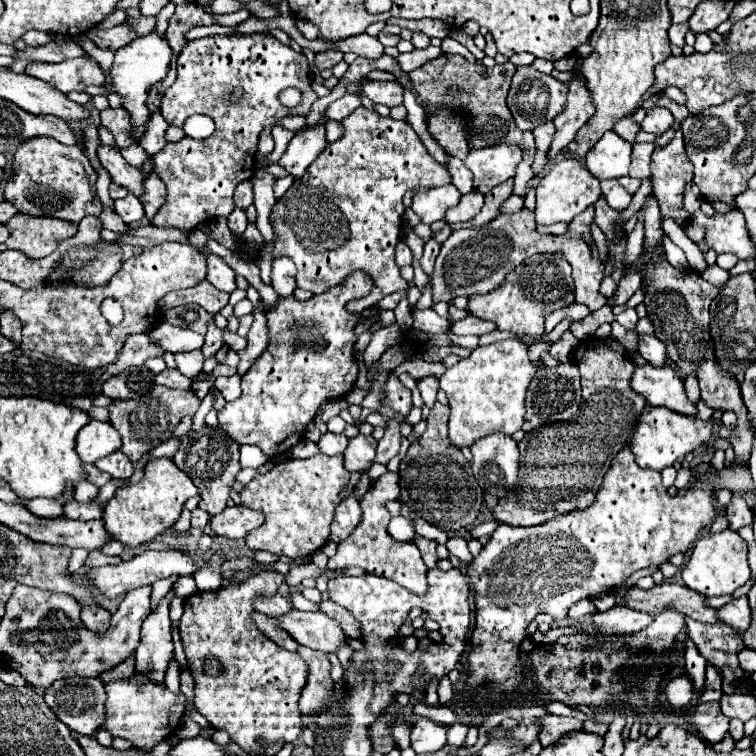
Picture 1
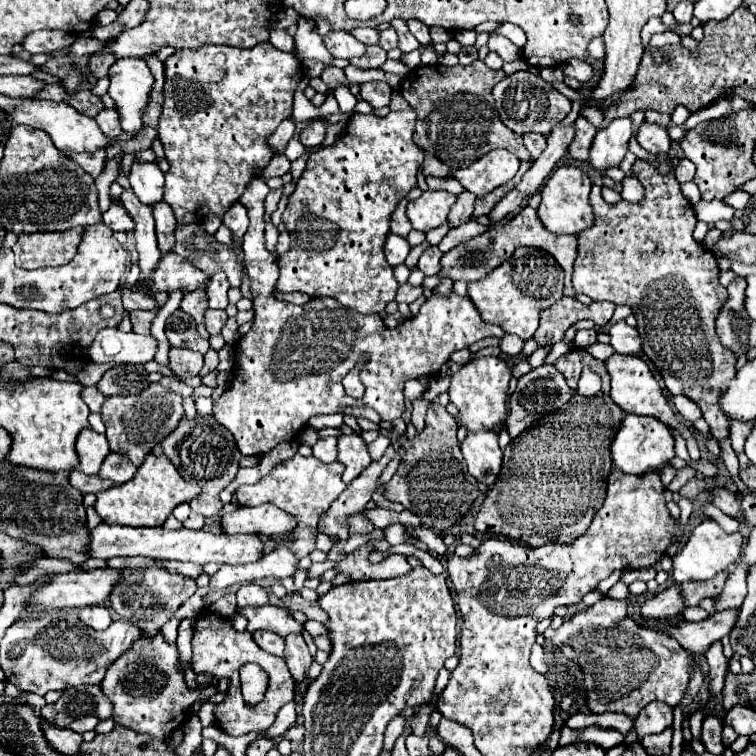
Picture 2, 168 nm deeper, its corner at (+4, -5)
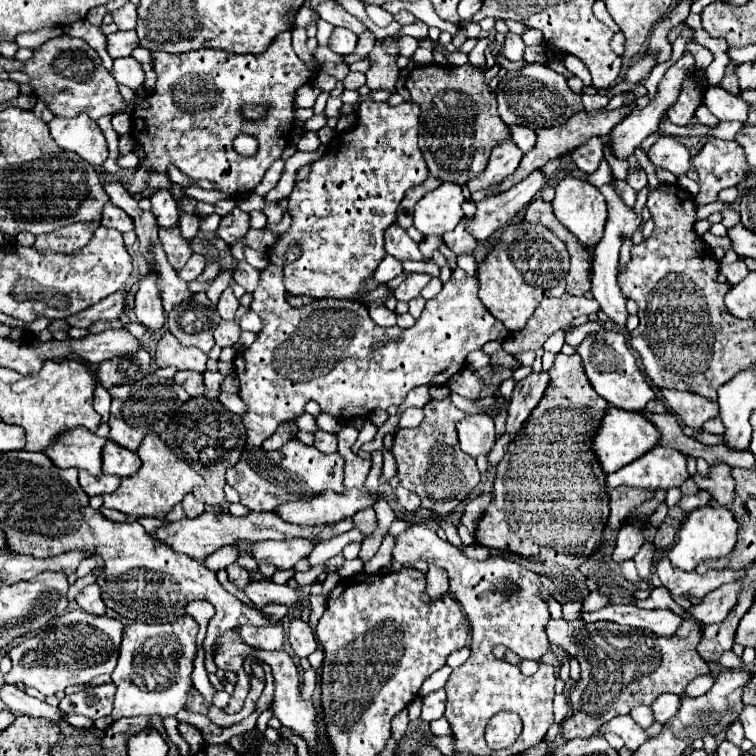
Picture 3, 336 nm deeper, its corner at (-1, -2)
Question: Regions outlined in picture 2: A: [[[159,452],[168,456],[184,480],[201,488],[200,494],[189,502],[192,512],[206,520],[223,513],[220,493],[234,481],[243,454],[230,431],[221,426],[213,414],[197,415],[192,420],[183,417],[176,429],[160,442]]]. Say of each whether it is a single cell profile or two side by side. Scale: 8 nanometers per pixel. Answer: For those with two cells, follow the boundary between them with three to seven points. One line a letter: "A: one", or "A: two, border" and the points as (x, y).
A: one

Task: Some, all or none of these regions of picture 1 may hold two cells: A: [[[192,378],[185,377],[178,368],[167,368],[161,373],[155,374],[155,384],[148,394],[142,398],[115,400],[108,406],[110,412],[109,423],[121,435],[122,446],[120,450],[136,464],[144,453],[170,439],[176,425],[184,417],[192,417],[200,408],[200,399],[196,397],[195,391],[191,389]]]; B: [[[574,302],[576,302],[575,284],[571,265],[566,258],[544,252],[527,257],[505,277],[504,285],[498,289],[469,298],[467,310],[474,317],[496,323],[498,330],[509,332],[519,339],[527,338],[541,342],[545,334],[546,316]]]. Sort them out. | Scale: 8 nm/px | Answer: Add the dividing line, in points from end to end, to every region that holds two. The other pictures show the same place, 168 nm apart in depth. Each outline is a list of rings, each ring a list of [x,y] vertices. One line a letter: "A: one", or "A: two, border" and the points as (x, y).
A: two, border (155, 384), (170, 388), (190, 389)
B: one

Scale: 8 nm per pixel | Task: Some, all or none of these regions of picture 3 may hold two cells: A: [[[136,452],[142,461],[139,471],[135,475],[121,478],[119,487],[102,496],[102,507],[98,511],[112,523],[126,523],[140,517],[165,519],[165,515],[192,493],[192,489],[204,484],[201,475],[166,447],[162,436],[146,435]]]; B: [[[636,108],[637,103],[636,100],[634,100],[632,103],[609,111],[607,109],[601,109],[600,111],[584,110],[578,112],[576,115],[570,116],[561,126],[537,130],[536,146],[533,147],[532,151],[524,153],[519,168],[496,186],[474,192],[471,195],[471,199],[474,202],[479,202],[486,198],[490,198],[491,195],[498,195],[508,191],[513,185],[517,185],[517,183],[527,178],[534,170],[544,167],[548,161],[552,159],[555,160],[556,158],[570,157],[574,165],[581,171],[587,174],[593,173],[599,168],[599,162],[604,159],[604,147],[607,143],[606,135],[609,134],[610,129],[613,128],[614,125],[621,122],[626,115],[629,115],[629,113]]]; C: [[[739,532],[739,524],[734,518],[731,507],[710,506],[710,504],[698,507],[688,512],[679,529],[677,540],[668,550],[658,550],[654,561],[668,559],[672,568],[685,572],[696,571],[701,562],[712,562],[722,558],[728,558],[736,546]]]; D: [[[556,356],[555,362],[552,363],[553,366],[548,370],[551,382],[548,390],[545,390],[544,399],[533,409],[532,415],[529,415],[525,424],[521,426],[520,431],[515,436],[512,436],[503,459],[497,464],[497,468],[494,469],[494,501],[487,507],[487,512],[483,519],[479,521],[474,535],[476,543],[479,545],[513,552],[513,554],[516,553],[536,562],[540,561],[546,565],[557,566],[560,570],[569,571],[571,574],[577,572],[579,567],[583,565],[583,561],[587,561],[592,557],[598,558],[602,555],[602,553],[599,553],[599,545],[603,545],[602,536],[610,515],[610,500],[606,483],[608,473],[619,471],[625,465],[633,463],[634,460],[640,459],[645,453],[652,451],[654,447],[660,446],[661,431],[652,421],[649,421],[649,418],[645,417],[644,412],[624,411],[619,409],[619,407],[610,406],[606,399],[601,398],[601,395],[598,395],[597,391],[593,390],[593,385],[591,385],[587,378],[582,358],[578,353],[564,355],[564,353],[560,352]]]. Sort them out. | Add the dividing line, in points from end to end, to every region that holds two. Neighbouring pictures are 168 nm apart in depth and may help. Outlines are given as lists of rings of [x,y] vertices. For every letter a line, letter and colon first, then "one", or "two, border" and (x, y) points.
A: two, border (102, 506), (118, 510), (131, 518)
B: two, border (605, 138), (602, 136), (591, 136), (577, 146), (569, 156)
C: one
D: two, border (609, 405), (592, 439), (592, 447), (600, 462), (600, 467), (607, 474)

